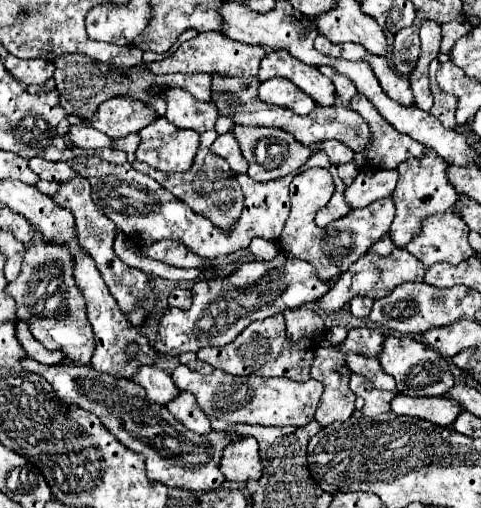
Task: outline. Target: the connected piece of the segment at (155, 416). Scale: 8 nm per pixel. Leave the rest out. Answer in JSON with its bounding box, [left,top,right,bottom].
[21,357,239,491]

